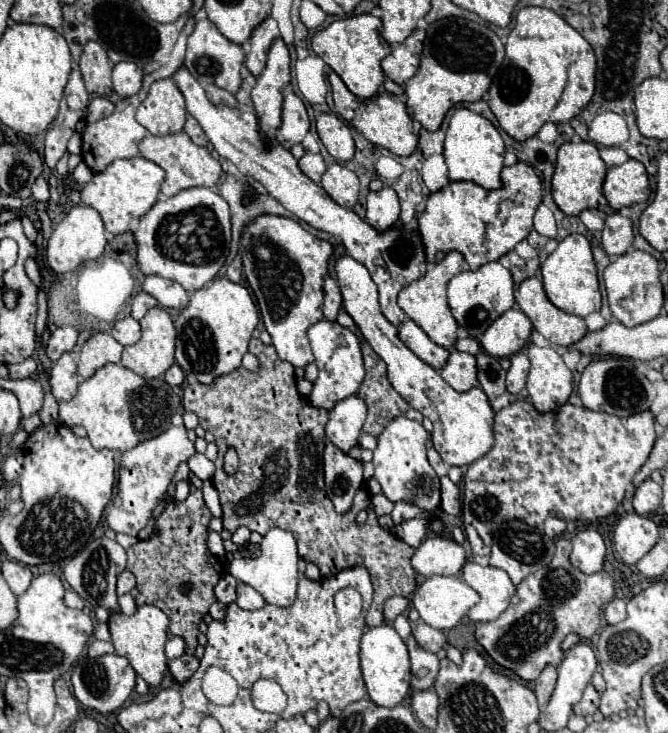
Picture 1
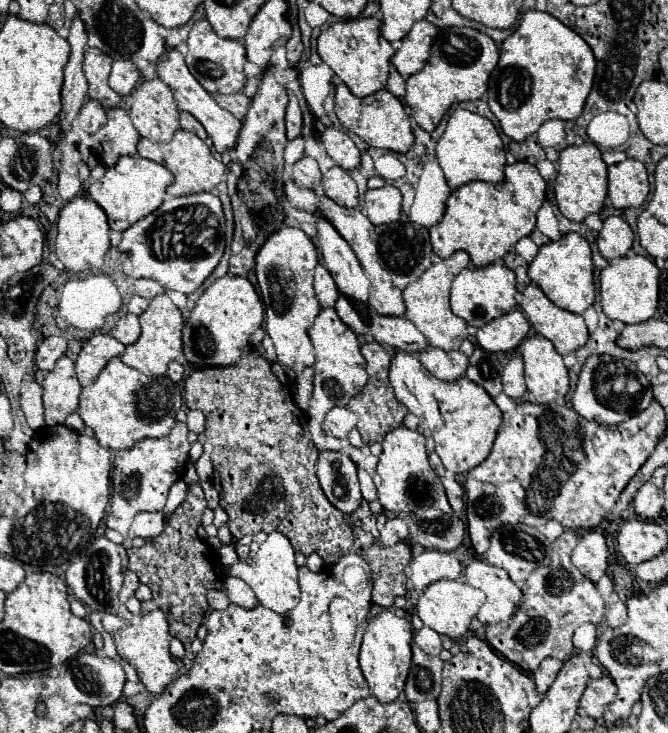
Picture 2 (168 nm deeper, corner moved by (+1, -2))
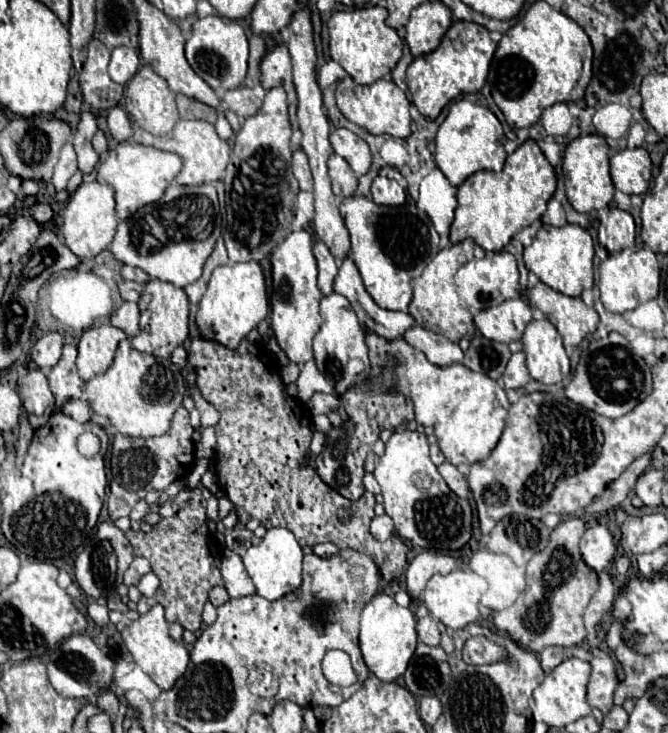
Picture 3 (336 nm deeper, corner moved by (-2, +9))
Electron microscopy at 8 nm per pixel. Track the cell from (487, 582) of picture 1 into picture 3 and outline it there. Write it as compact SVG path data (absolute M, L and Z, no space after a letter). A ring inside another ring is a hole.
M476 551L472 557L470 557L470 569L482 577L486 577L488 581L488 591L486 595L482 593L483 597L480 597L480 607L478 611L480 614L493 613L493 624L494 624L494 613L510 607L516 597L524 591L526 587L526 581L524 581L524 569L520 569L518 565L514 565L514 561L508 557L508 555L498 555L498 553L492 553L492 551Z

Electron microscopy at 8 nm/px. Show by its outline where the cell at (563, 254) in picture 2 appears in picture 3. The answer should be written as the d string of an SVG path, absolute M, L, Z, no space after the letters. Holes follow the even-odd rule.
M572 223L564 227L540 227L532 245L524 249L524 263L528 271L532 271L548 287L568 297L578 297L582 291L593 287L594 256L594 241L590 233L584 231L580 225Z

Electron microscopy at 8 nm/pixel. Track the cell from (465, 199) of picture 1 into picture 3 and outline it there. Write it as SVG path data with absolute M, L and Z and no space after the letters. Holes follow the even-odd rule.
M528 139L508 155L500 173L478 171L458 187L458 207L450 225L450 241L458 243L472 237L484 251L500 251L520 229L542 217L554 189L556 175L552 165L546 161L540 147Z

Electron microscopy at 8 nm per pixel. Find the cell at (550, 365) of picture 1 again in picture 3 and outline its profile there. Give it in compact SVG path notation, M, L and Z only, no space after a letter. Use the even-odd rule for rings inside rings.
M538 319L538 321L530 321L524 329L522 335L522 343L524 343L524 353L526 353L526 367L530 371L530 375L546 385L554 385L554 383L562 383L564 379L568 379L570 375L570 359L564 351L562 345L562 337L556 331L556 327L548 321L548 319Z

